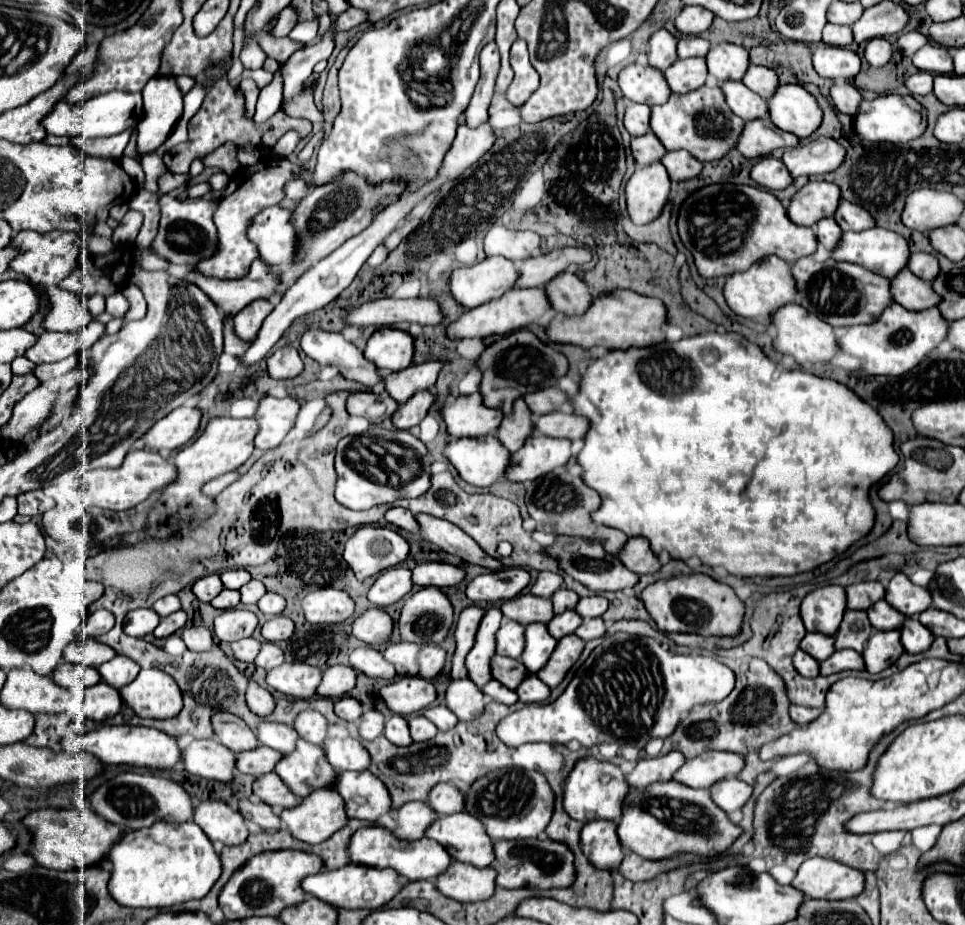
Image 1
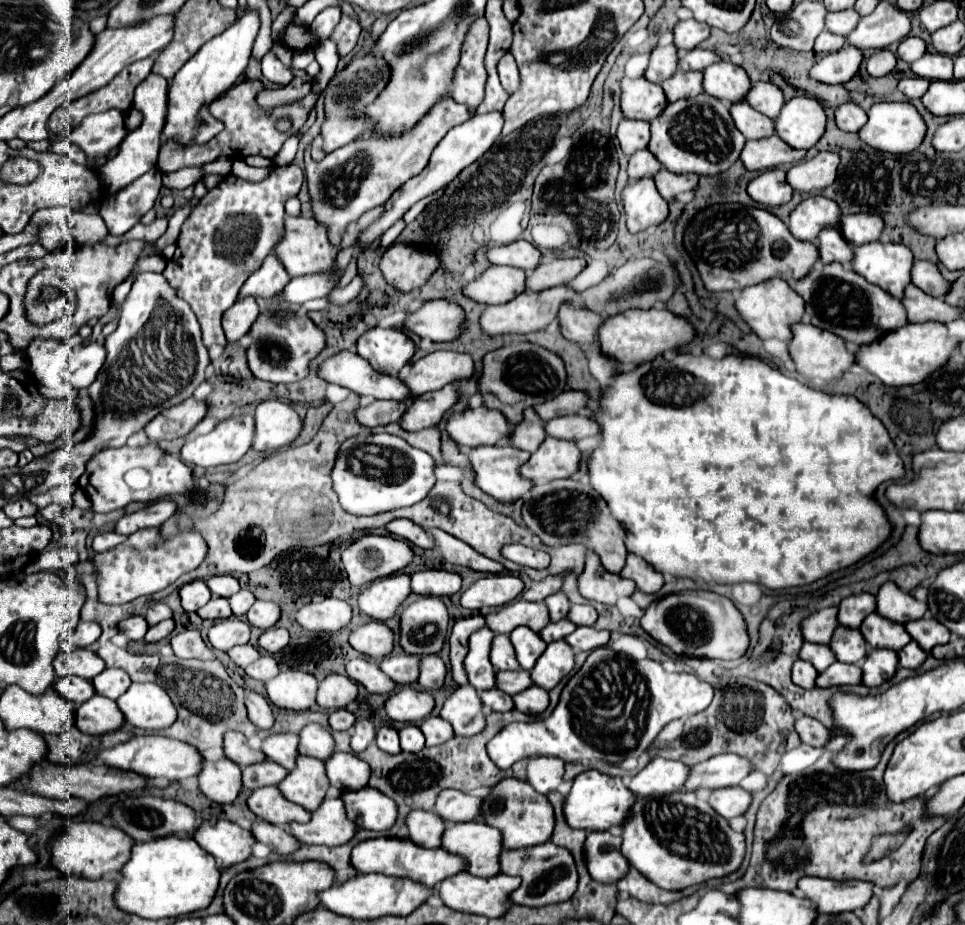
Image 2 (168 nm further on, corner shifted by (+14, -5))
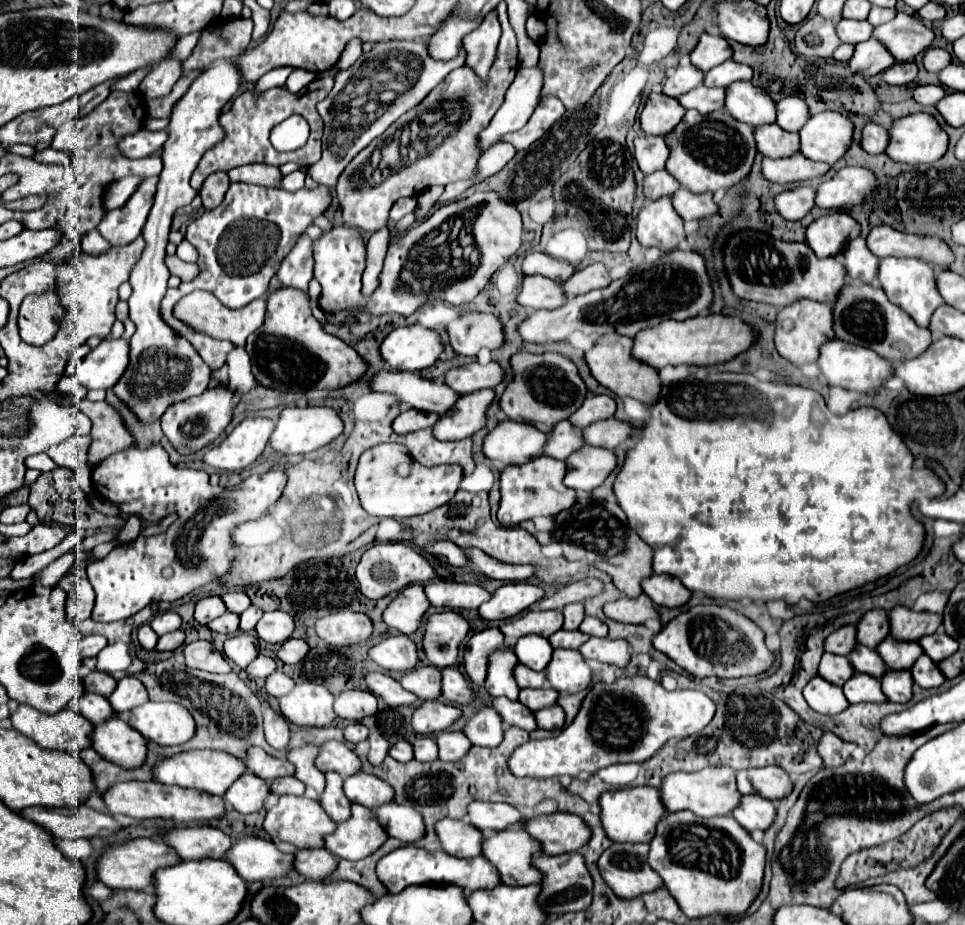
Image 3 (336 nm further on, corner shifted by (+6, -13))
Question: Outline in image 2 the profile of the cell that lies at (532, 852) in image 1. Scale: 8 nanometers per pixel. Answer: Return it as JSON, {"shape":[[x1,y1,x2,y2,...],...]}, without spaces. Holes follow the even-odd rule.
{"shape":[[544,842,532,848,520,848,520,850,504,850,500,856,502,872,520,876,522,884,518,890,512,892,512,902,522,906,546,906,546,904,558,904,564,900,570,900,578,886,578,872,572,854,556,846,554,842]]}

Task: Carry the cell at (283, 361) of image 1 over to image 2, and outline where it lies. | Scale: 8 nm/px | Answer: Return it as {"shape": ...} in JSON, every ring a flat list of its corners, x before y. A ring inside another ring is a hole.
{"shape":[[266,312,262,314,250,328,248,336,252,338,252,344,246,350,248,366,252,374,260,380,268,380,272,384,290,384,304,380,310,372,310,362,324,350,324,334,308,316,298,316,294,312,274,314],[304,336,310,336,310,344,304,340]]}

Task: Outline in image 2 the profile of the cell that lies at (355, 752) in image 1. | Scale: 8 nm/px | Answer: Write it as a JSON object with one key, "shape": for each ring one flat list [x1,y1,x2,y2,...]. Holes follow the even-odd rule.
{"shape":[[336,752,330,760,326,760,326,772,330,784,340,792,356,792,368,784,370,768,364,760,354,754]]}

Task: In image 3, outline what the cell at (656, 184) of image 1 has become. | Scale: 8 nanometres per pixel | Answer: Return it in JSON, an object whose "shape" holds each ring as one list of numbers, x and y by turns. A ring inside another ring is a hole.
{"shape":[[668,196,660,200,646,200,638,212,636,238,642,246,658,246,662,250,672,248,684,240,682,218,676,216,672,200]]}

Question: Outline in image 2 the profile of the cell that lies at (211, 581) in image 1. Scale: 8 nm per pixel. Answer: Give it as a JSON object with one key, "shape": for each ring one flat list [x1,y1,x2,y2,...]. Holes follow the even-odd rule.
{"shape":[[194,580,190,584,184,584,180,588,180,598,182,598,182,608,186,612,196,612,198,608,202,608,204,604,208,604,210,600,210,590,206,586,206,582,202,580]]}

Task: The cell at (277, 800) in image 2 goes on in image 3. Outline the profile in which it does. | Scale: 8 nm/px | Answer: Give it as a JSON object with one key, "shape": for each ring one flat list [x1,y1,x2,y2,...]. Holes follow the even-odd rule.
{"shape":[[280,796,278,804,268,810,264,820,264,830,270,836,278,836,280,840,294,844,296,848,322,848,322,838,332,832,332,828,336,828,336,824,328,818,328,814,306,796]]}

